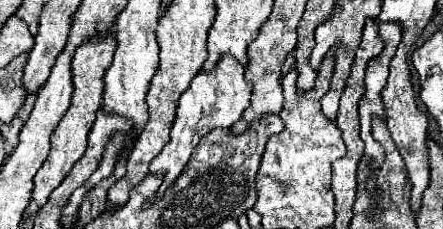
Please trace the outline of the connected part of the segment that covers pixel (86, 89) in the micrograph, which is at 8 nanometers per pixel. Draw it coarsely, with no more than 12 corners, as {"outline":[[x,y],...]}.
{"outline":[[113,34],[83,42],[71,62],[73,98],[33,178],[45,204],[85,154],[101,108]]}

